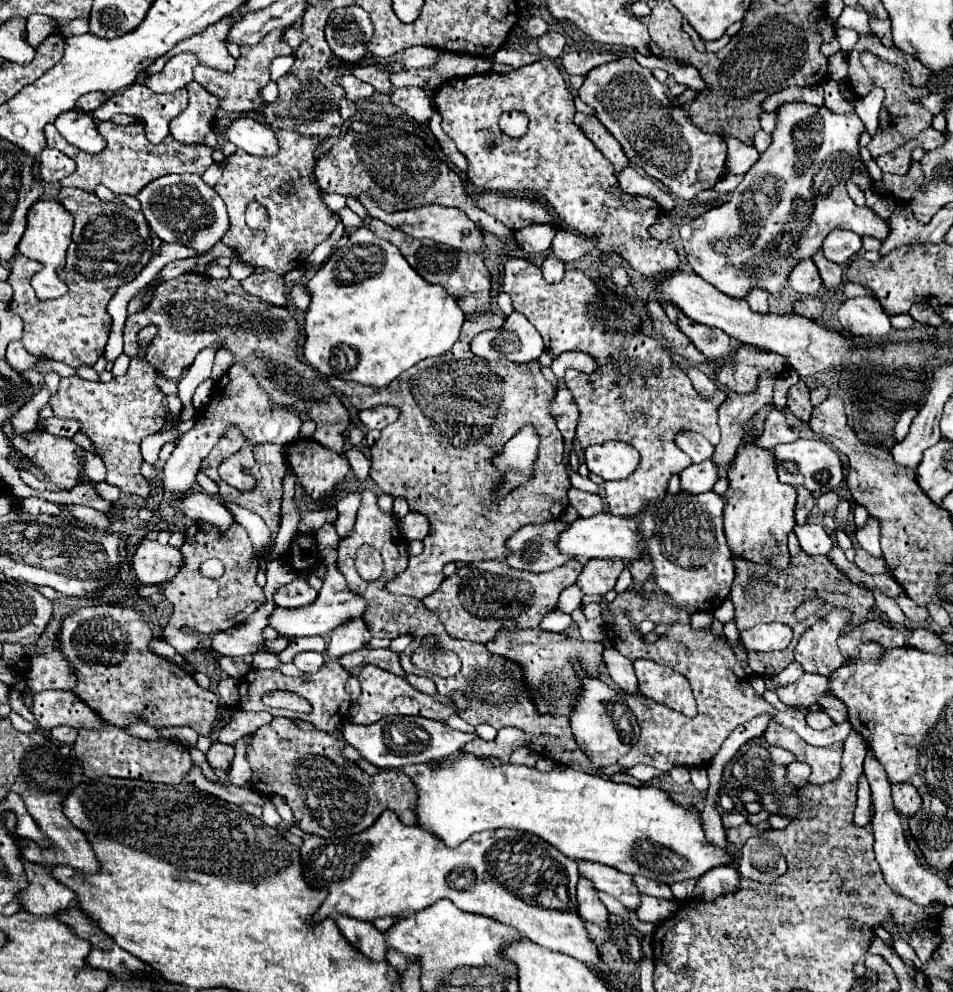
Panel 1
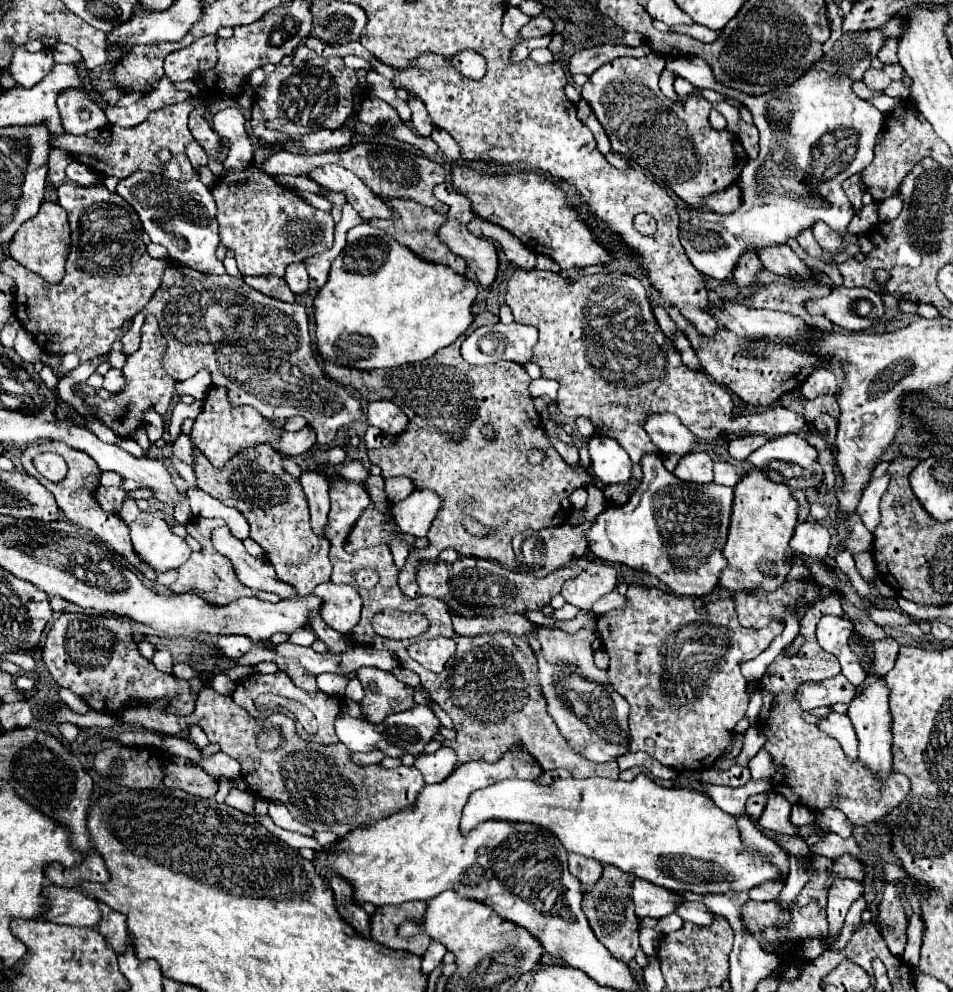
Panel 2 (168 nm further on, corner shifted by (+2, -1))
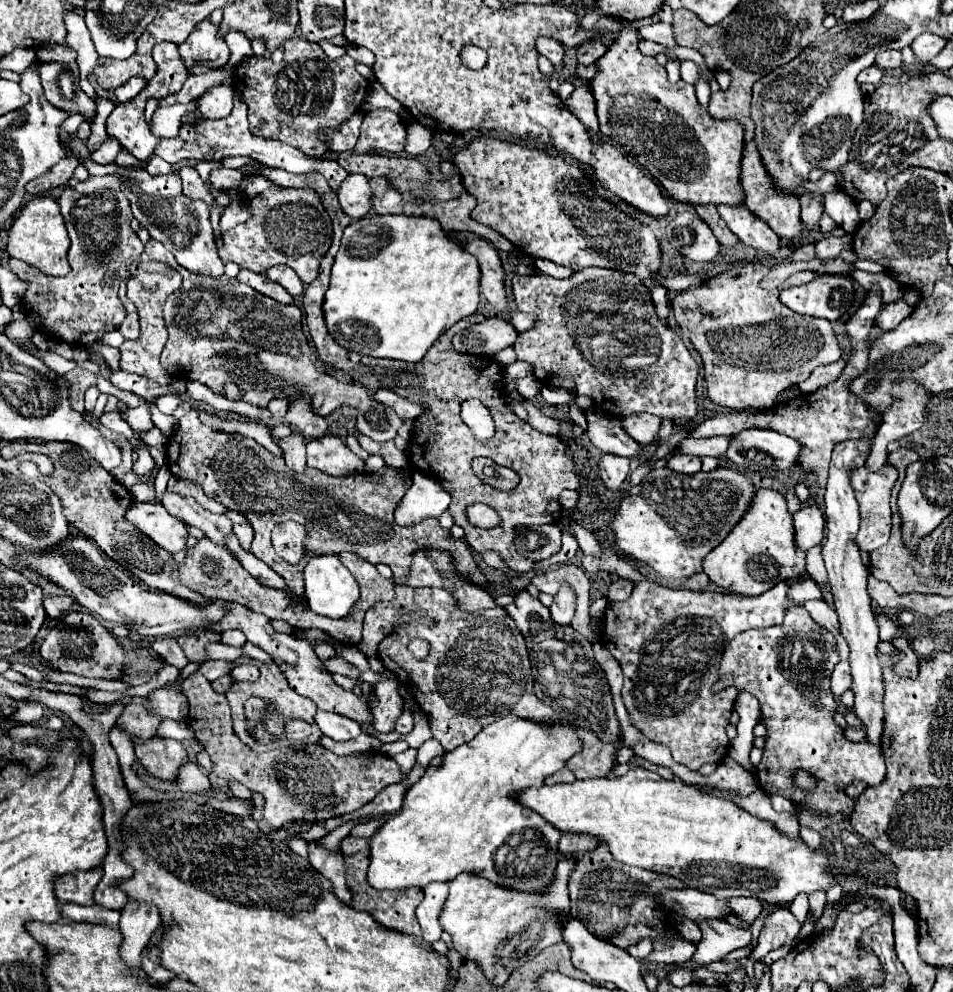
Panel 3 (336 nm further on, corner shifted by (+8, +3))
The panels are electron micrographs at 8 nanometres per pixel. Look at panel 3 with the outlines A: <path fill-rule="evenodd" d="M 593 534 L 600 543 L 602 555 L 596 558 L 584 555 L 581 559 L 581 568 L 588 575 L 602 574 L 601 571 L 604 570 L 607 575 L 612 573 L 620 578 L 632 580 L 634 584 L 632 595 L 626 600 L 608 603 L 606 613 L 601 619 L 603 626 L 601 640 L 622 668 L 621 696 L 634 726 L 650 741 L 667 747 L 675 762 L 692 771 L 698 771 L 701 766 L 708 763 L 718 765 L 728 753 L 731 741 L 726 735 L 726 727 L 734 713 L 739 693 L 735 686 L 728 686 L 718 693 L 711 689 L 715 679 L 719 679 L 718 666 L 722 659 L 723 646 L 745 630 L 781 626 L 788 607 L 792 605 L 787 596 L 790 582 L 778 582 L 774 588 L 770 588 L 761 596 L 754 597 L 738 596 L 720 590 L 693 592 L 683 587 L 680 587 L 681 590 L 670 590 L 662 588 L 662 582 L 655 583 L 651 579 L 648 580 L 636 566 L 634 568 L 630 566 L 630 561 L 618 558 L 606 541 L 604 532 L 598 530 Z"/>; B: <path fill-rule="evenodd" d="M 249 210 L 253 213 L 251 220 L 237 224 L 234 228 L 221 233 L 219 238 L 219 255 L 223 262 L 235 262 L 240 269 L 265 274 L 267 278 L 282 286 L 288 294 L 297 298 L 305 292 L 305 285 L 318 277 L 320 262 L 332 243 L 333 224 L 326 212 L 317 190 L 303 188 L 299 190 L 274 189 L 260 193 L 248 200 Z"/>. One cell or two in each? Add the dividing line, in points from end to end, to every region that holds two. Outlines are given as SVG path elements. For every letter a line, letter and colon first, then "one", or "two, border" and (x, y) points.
A: one
B: two, border (265, 273), (272, 265), (284, 263), (293, 269), (305, 284)

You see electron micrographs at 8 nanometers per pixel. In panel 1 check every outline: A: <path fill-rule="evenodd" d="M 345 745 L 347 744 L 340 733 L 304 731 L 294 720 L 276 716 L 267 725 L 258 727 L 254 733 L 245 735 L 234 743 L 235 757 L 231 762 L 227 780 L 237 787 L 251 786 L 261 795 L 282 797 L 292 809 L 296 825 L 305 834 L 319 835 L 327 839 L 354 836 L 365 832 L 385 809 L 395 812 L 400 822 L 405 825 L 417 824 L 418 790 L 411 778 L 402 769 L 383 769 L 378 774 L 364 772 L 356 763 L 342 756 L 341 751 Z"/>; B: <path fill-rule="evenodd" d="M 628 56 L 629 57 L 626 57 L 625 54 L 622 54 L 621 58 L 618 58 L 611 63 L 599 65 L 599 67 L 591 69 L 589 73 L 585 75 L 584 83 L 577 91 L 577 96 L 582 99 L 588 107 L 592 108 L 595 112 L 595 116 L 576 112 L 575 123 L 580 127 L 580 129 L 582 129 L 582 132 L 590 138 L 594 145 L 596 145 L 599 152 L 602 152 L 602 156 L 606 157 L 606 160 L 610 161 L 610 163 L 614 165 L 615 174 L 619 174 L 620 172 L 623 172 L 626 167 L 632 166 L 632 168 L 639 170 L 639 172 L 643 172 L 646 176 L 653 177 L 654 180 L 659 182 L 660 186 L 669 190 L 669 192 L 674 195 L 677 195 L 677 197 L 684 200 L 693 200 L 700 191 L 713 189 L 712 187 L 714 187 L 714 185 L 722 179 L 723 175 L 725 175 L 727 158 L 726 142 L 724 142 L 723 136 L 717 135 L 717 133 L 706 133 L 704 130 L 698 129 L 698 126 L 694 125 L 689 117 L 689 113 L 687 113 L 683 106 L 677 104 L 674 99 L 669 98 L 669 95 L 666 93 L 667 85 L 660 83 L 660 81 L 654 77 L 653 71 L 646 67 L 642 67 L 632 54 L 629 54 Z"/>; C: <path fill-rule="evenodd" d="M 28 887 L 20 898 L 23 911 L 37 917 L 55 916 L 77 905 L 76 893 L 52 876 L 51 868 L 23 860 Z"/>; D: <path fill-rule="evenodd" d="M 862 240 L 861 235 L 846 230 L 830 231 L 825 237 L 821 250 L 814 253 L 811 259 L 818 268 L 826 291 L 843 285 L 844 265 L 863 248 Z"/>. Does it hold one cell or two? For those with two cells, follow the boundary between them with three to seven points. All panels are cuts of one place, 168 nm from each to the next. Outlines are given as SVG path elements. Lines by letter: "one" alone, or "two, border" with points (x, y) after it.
A: two, border (251, 735), (245, 745), (245, 758), (251, 768), (250, 785)
B: two, border (595, 115), (621, 147), (629, 165)
C: one
D: two, border (822, 249), (823, 254), (829, 260), (843, 266)

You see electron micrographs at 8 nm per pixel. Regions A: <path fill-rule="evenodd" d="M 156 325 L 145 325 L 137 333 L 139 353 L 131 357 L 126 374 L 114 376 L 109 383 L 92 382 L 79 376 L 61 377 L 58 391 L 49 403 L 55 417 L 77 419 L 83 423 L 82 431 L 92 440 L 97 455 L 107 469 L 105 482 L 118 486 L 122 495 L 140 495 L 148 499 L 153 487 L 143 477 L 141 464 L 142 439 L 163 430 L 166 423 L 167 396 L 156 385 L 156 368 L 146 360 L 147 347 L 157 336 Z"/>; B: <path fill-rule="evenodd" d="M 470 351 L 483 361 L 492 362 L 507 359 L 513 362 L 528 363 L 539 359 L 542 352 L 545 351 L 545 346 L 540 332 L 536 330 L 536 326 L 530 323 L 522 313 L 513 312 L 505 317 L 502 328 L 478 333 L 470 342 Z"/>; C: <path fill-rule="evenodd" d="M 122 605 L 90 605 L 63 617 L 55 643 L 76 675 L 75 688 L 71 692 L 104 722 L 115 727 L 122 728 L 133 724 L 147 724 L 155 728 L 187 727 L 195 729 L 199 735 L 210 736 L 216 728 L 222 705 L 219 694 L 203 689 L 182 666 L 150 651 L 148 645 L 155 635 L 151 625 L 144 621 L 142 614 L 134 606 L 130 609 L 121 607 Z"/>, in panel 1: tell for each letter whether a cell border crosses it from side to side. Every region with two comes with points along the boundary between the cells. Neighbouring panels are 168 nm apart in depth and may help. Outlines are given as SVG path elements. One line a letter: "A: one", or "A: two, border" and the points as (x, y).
A: one
B: one
C: one

